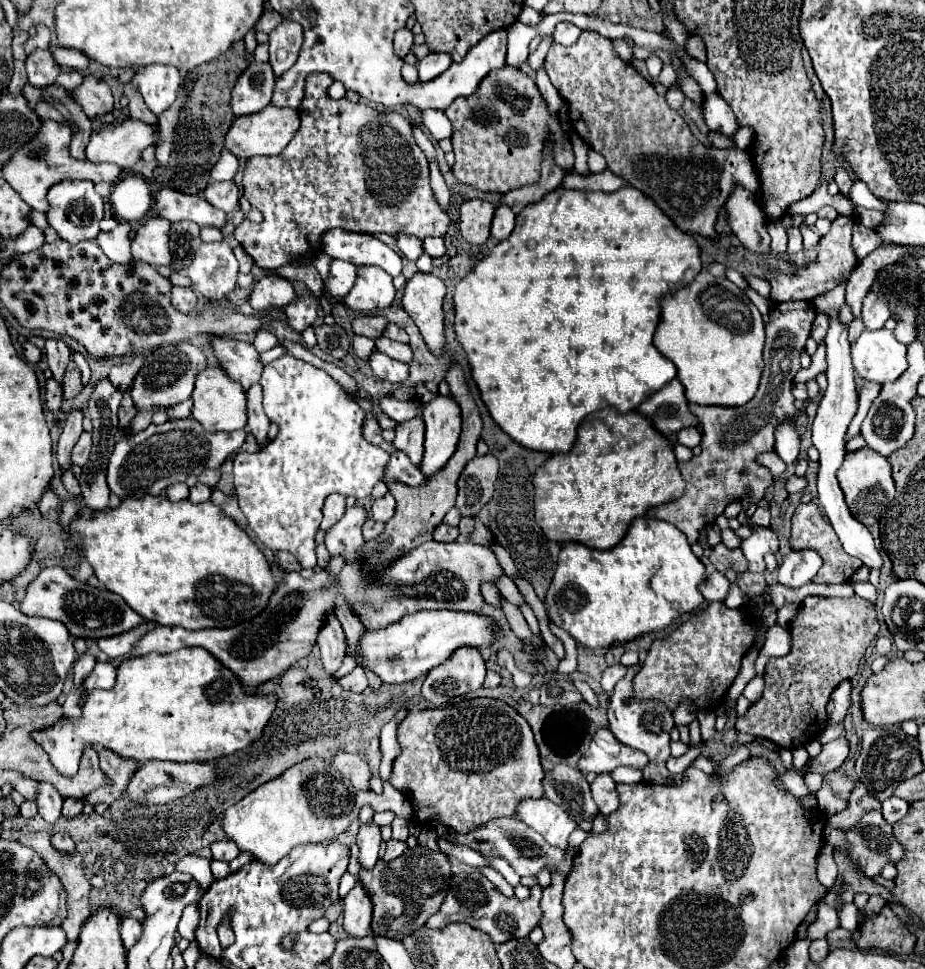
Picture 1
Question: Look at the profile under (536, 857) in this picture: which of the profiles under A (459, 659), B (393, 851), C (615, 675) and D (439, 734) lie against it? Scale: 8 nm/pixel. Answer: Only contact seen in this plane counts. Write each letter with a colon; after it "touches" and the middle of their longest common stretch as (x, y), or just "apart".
A: apart
B: apart
C: apart
D: touches (482, 824)

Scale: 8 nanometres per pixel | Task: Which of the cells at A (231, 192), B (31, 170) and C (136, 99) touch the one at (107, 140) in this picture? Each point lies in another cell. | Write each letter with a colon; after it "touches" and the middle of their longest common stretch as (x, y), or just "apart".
A: apart
B: touches (104, 162)
C: touches (141, 121)

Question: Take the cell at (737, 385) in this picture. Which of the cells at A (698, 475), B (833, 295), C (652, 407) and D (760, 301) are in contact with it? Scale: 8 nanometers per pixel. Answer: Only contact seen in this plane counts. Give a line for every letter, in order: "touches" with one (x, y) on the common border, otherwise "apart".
A: touches (758, 384)
B: apart
C: touches (683, 389)
D: touches (752, 303)

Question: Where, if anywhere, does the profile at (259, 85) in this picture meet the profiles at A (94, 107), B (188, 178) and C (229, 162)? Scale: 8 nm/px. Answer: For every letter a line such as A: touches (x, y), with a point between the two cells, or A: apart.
A: apart
B: touches (232, 88)
C: apart

